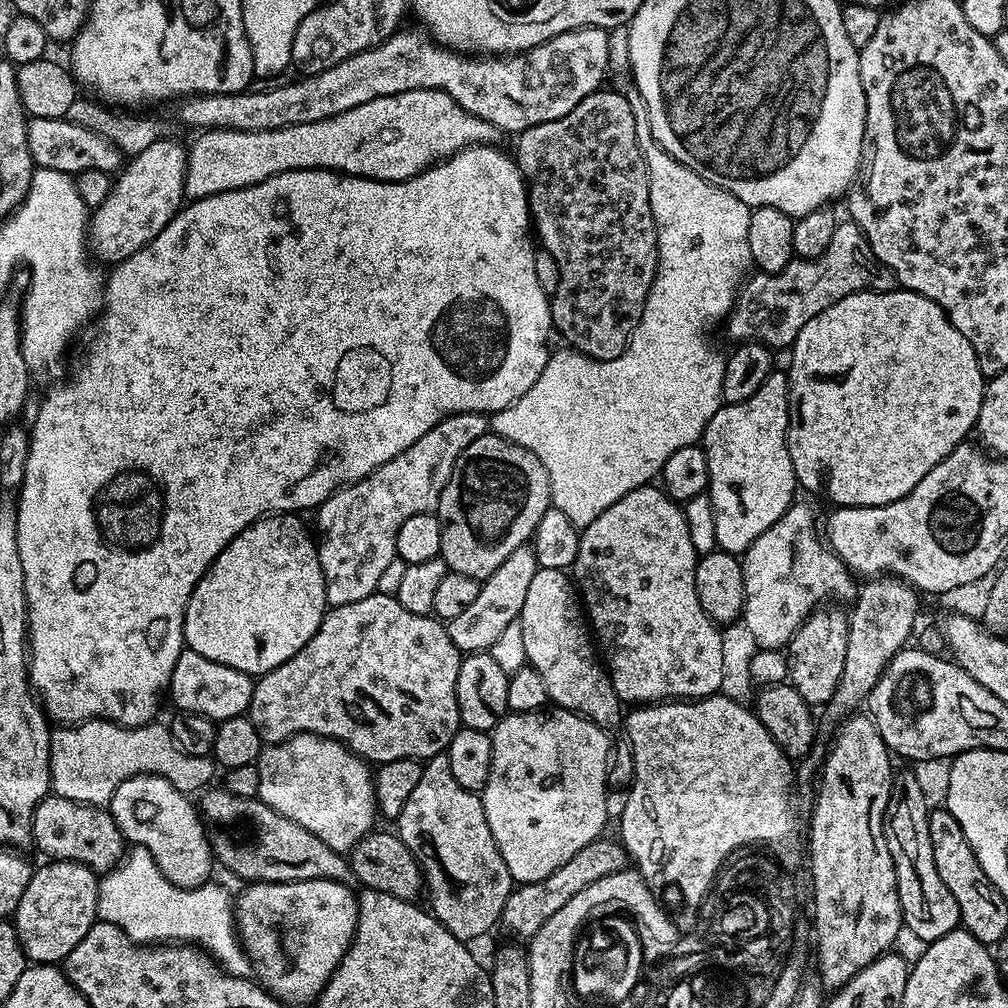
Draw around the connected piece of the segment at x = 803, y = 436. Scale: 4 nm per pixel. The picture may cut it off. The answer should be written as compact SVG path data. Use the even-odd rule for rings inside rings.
M893 290L890 292L855 292L842 302L834 302L822 314L810 318L806 326L798 334L798 338L790 346L792 361L786 365L788 374L788 453L794 466L796 483L808 492L821 492L829 496L836 506L845 508L869 508L882 506L910 494L930 470L942 458L951 454L959 444L969 439L975 429L978 410L982 410L982 398L986 377L978 366L978 358L974 354L974 346L966 342L962 330L958 330L950 322L950 318L930 298L917 292Z

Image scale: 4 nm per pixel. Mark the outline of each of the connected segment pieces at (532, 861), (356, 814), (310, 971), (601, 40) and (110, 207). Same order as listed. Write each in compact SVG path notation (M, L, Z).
M553 707L552 713L548 710L538 712L513 712L501 718L496 727L492 729L492 765L490 766L490 778L486 782L482 799L486 810L486 822L490 826L490 834L494 834L494 842L502 854L502 862L506 862L506 870L510 870L513 881L517 885L530 882L542 882L542 878L550 878L558 866L566 866L582 846L590 846L590 842L601 839L605 835L604 827L608 824L608 773L610 771L610 748L608 752L609 733L599 728L594 722L590 722L577 712L568 712L564 708Z
M298 732L289 740L267 745L255 765L259 800L317 835L336 852L351 853L352 847L373 831L372 823L378 820L374 772L369 761L354 755L347 744Z
M302 880L302 881L258 881L247 885L248 888L234 900L234 911L236 913L236 930L240 938L240 945L248 955L248 961L252 963L252 970L255 979L263 987L267 988L277 1000L288 1004L308 1004L311 1005L319 996L320 991L328 984L328 979L336 973L336 967L342 962L350 942L356 935L356 897L357 893L349 885L340 884L338 881L330 880Z
M419 27L398 30L389 40L383 40L376 48L367 48L358 54L354 54L350 58L346 58L342 62L338 62L338 66L330 66L330 70L322 70L322 74L314 74L313 76L305 76L296 78L293 84L280 84L277 88L268 88L265 92L255 92L249 90L246 92L213 92L211 94L197 94L181 99L180 104L180 120L184 124L189 124L195 130L205 130L214 128L235 128L238 131L268 131L278 127L286 127L288 124L318 122L322 119L328 119L332 115L342 114L343 111L351 110L354 106L361 106L362 103L370 102L379 96L388 96L402 94L404 91L413 91L416 88L434 88L444 91L446 94L454 98L458 106L466 110L470 114L474 114L478 118L482 118L486 122L490 122L495 128L500 129L501 133L519 134L524 132L530 126L541 124L542 122L550 122L554 118L562 118L566 114L570 114L570 110L574 110L574 106L578 106L578 102L582 102L582 98L586 98L590 93L597 91L601 87L600 84L604 80L604 75L610 72L608 62L608 32L603 28L571 28L569 32L560 32L554 38L550 38L546 42L542 42L533 48L527 48L525 52L517 52L509 54L505 57L494 56L491 54L465 54L455 51L451 48L445 48L442 44L437 44L427 31L421 30Z
M161 138L131 157L113 179L105 200L91 213L88 242L91 251L104 260L119 262L142 250L169 224L185 203L188 148L176 140Z

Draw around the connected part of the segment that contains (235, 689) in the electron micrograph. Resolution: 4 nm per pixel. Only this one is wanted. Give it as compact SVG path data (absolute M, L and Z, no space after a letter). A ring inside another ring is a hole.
M190 647L178 654L178 662L174 662L172 681L167 691L172 692L172 700L181 712L202 714L214 721L229 720L235 716L243 716L250 706L253 677L242 670L234 670L230 666L222 666L222 662L214 662L210 658L202 658Z

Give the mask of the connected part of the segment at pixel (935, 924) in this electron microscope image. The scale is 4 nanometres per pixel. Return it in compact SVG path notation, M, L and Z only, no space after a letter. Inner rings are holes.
M897 771L892 777L892 789L890 790L890 802L888 803L888 819L886 831L888 833L888 849L894 858L894 870L896 871L896 889L900 899L900 909L904 915L904 928L912 931L923 942L931 942L950 934L960 924L960 911L958 902L954 902L954 894L946 890L946 882L938 878L938 866L934 866L934 850L930 846L930 826L928 814L930 805L924 797L924 788L920 780L912 772Z

